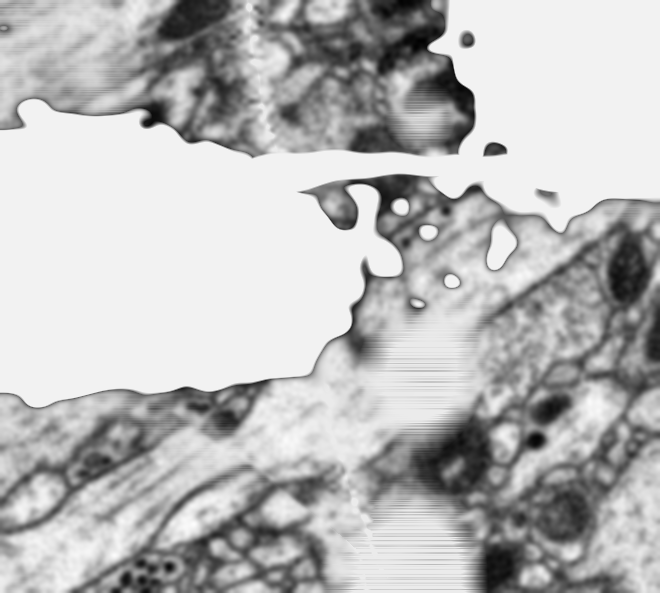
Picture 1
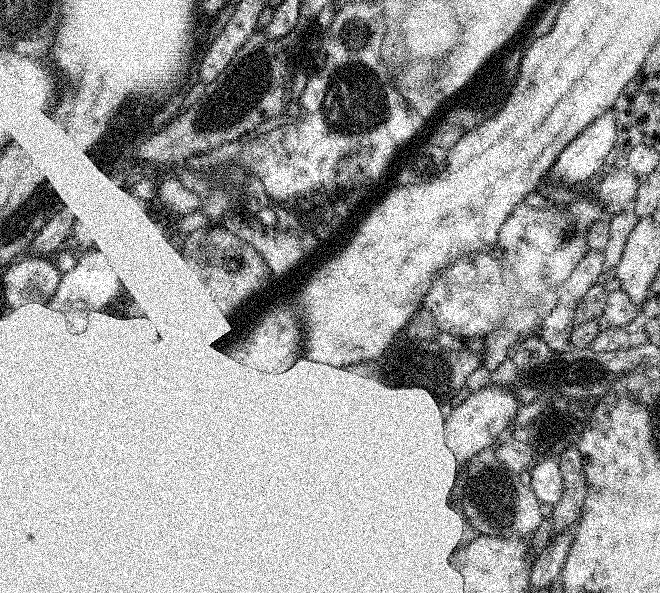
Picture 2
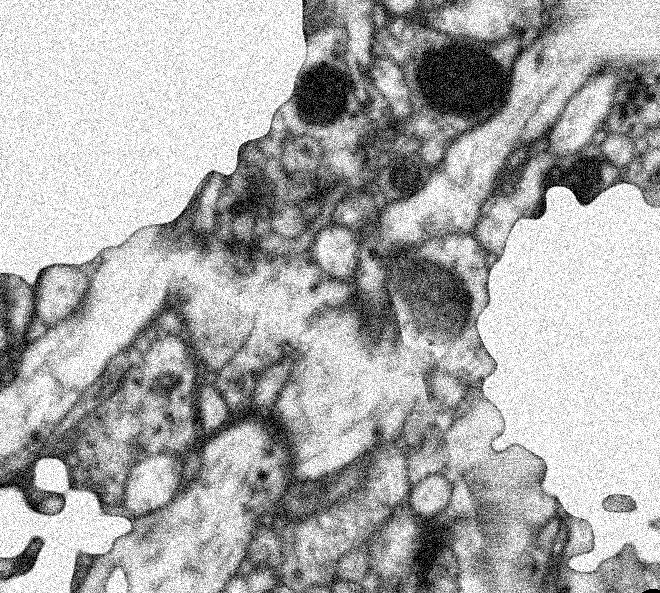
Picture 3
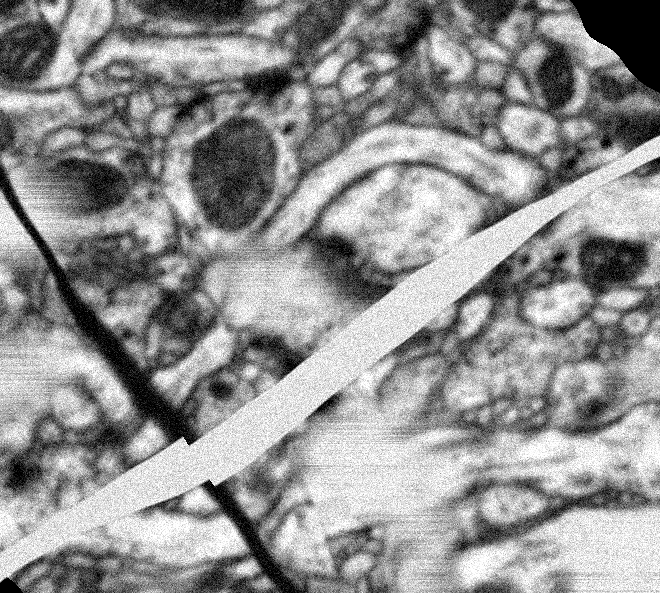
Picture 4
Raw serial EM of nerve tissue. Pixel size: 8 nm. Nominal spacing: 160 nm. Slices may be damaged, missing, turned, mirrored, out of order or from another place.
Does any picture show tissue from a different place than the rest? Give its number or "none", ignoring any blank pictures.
none

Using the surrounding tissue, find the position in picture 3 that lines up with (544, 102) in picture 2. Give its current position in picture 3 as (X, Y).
(529, 99)

